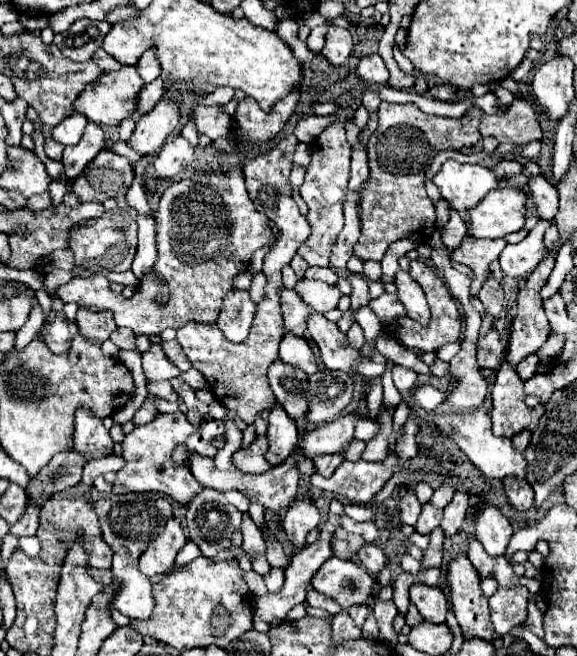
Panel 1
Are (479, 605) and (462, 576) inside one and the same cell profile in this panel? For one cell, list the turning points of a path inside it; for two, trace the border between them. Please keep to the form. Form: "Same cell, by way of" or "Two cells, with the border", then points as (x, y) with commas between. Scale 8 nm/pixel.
Same cell, by way of (476, 599)

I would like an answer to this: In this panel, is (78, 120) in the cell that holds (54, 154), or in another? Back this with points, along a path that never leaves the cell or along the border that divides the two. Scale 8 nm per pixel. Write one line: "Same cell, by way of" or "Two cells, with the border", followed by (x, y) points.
Two cells, with the border (53, 127), (53, 131), (51, 132), (53, 140), (55, 140), (55, 142), (58, 142), (59, 144), (63, 144), (63, 146), (66, 147)

